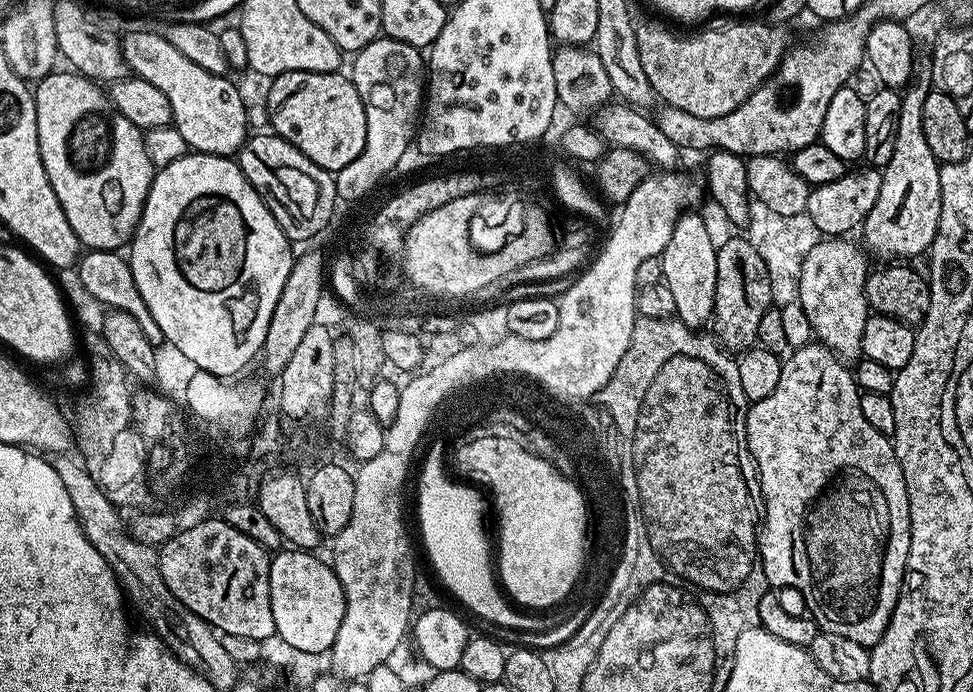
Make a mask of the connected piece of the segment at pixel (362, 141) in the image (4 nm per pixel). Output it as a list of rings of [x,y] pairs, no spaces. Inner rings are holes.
[[[284,72],[268,88],[271,131],[290,142],[310,162],[338,173],[354,162],[367,144],[366,110],[358,90],[347,75],[334,72]]]

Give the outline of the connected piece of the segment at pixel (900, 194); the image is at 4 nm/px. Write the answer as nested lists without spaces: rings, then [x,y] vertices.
[[[928,58],[917,59],[914,65],[915,79],[903,89],[900,97],[898,134],[894,140],[894,154],[882,170],[882,190],[874,210],[864,219],[862,244],[873,257],[876,256],[920,256],[931,249],[938,218],[942,210],[942,186],[940,185],[939,160],[934,158],[934,150],[926,142],[922,131],[922,106],[930,91],[929,73],[932,61]]]

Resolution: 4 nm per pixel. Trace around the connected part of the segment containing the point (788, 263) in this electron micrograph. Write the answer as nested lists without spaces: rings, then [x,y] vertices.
[[[756,199],[749,201],[748,209],[750,218],[746,225],[746,237],[756,251],[767,257],[774,302],[781,306],[797,301],[799,299],[801,263],[805,254],[822,239],[820,231],[814,222],[810,222],[807,212],[796,215],[777,214],[770,209],[770,206],[763,205]]]

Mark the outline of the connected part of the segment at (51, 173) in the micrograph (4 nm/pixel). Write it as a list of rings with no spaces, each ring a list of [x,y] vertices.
[[[51,71],[34,88],[42,166],[46,170],[46,178],[50,178],[54,194],[58,194],[66,222],[70,222],[81,245],[97,252],[114,252],[123,249],[123,244],[125,247],[136,233],[146,194],[152,185],[154,169],[150,154],[146,154],[142,129],[134,126],[126,114],[116,109],[107,91],[97,81],[75,71],[67,71]]]

